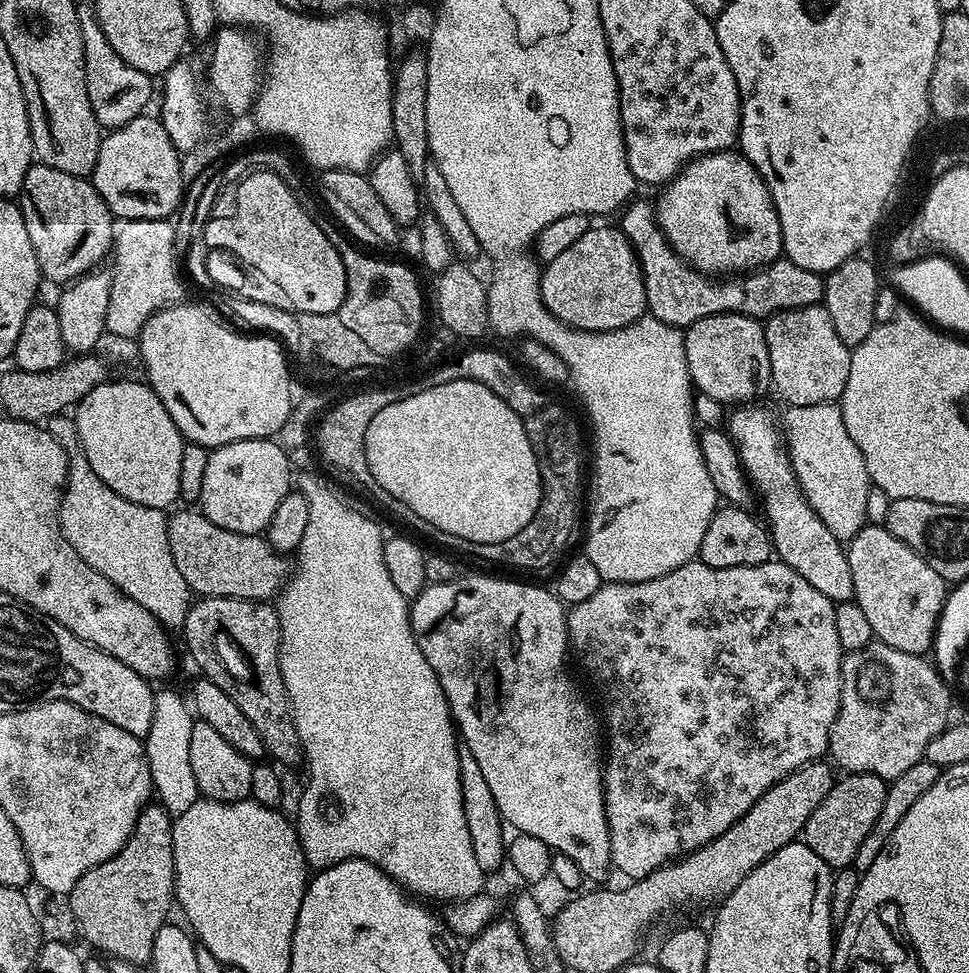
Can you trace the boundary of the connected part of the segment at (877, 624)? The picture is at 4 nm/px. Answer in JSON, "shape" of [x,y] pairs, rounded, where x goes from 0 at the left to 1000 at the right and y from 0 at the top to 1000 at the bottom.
{"shape":[[[896,539],[880,555],[874,556],[873,566],[881,602],[877,605],[883,621],[894,630],[901,655],[923,668],[954,674],[961,671],[966,658],[966,641],[978,618],[979,597],[972,594],[935,557],[923,553],[915,542]]]}

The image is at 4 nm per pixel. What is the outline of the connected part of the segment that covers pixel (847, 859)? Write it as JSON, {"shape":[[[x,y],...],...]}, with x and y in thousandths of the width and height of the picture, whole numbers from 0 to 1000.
{"shape":[[[877,793],[868,799],[860,805],[857,816],[844,824],[844,832],[836,837],[828,856],[828,866],[836,869],[860,894],[874,893],[880,887],[885,872],[906,845],[917,807],[917,803],[906,800],[906,795]]]}

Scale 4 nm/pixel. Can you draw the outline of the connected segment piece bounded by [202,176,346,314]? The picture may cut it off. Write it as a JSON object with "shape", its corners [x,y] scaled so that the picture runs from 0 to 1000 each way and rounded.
{"shape":[[[260,181],[252,193],[248,193],[248,214],[244,214],[244,222],[239,226],[223,226],[223,230],[209,231],[208,251],[231,251],[231,255],[239,255],[239,259],[248,259],[256,271],[264,271],[272,284],[281,284],[293,300],[297,300],[297,308],[301,312],[310,312],[310,322],[347,323],[357,306],[357,273],[353,273],[353,265],[337,237],[310,211],[304,201],[302,190],[293,185],[285,185],[285,181]]]}

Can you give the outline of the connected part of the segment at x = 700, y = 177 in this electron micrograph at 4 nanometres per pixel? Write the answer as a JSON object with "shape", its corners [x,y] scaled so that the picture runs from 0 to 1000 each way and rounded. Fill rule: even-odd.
{"shape":[[[763,155],[738,156],[711,164],[682,197],[685,198],[675,206],[677,229],[693,256],[718,279],[736,286],[747,286],[752,282],[783,277],[789,271],[806,266],[809,246],[797,200],[783,175],[773,164],[769,164]]]}

